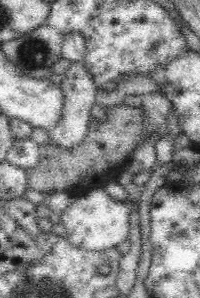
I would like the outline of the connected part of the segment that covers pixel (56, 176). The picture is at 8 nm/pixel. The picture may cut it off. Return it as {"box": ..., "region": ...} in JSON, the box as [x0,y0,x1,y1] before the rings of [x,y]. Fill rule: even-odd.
{"box":[27,107,146,194],"region":[[[110,107],[108,119],[100,122],[92,118],[84,141],[73,150],[64,150],[56,144],[39,147],[39,162],[34,169],[27,169],[27,184],[30,190],[42,193],[65,191],[78,194],[88,189],[102,188],[117,177],[133,149],[141,143],[145,131],[146,115],[139,107]]]}

